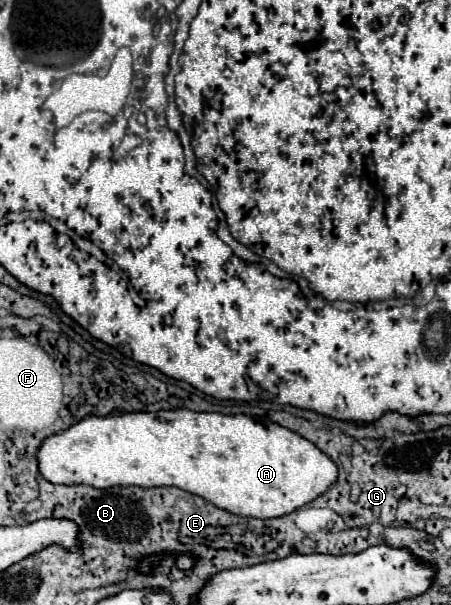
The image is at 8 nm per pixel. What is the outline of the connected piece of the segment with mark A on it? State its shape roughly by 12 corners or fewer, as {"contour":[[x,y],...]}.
{"contour":[[250,415],[86,417],[38,451],[62,485],[174,485],[288,515],[338,467]]}

